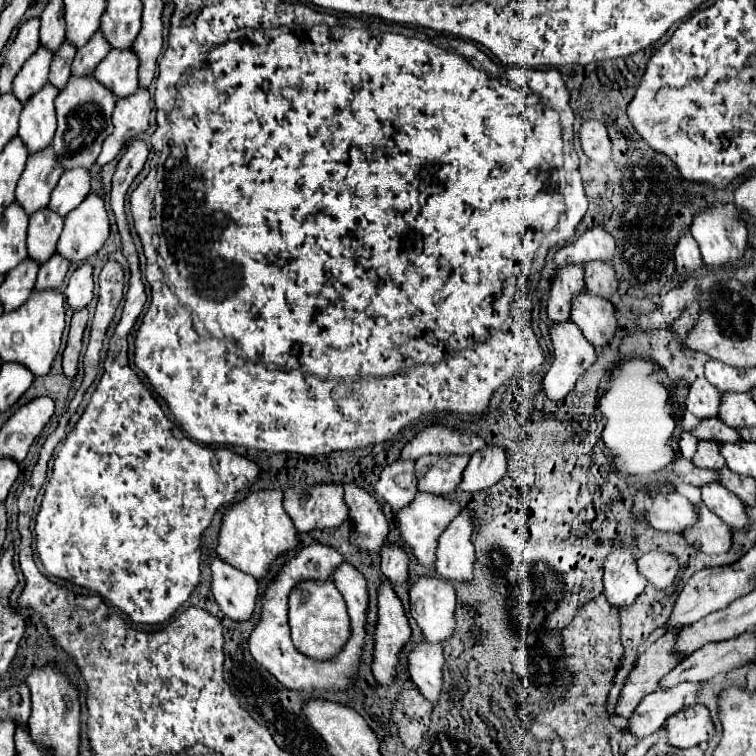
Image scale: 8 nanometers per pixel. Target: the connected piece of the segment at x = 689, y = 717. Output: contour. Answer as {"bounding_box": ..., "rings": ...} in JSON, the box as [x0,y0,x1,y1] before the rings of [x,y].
{"bounding_box":[667,705,715,749],"rings":[[[693,705],[669,717],[667,731],[669,731],[669,743],[673,747],[683,749],[707,743],[709,739],[715,737],[715,725],[705,705]]]}

